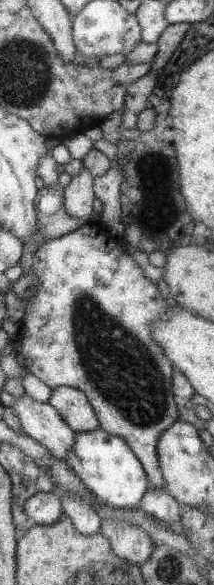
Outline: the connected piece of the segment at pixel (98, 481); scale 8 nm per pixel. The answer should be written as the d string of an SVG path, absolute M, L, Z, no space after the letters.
M101 428L88 433L75 432L74 445L63 459L70 470L78 475L78 479L82 480L86 489L107 506L118 509L137 507L148 491L147 473L131 447L121 437L110 435Z

